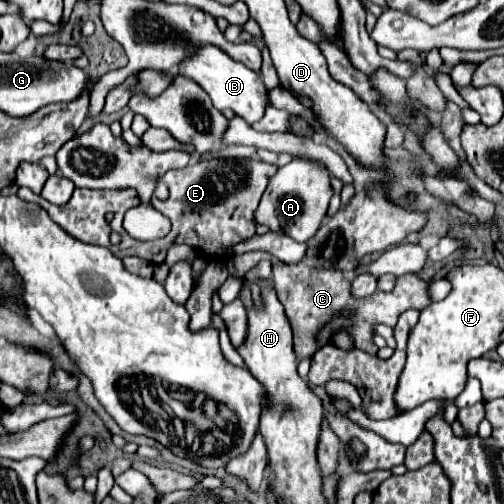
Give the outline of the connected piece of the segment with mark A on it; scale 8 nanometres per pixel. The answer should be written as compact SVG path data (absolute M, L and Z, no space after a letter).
M300 156L292 158L292 162L278 168L274 178L270 178L270 186L266 186L256 210L256 222L268 226L272 232L286 234L296 242L306 242L318 232L320 222L326 216L330 198L334 196L330 180L330 170L320 160Z

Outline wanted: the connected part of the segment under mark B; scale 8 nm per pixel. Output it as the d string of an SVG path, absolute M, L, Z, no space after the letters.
M216 46L200 48L200 52L188 60L184 60L178 66L178 70L180 70L180 74L196 80L208 92L214 108L218 108L218 110L230 108L236 116L244 118L248 124L254 124L264 116L266 106L268 106L268 90L266 90L264 82L260 80L260 74L246 68L244 64L232 60L220 48L216 48Z

